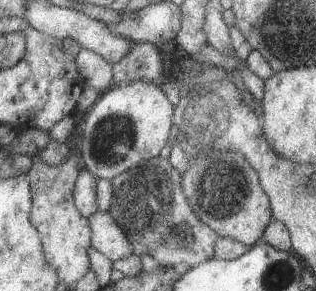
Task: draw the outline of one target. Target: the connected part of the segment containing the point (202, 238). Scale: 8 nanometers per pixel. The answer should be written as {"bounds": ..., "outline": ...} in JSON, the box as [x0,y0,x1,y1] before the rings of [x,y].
{"bounds":[109,156,217,268],"outline":[[[158,156],[148,159],[109,181],[112,183],[109,213],[125,232],[136,255],[149,255],[164,268],[171,268],[175,263],[193,267],[212,257],[217,235],[208,225],[201,223],[189,207],[182,192],[180,173],[167,160]]]}

